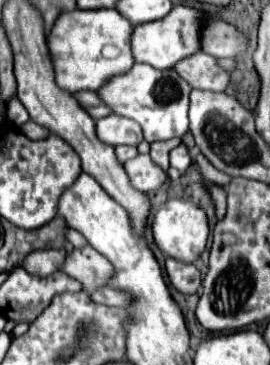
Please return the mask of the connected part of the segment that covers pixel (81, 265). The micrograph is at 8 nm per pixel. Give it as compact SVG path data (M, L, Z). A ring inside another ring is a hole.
M86 245L82 249L74 249L66 257L62 271L78 279L86 287L86 293L92 293L92 289L108 285L108 277L112 277L112 263L102 257L102 253Z

